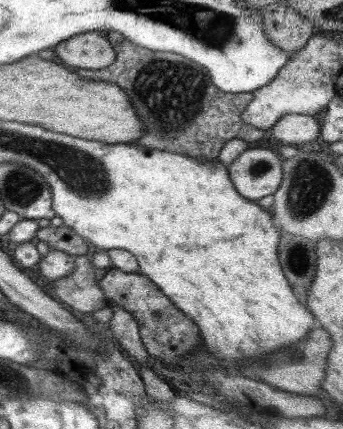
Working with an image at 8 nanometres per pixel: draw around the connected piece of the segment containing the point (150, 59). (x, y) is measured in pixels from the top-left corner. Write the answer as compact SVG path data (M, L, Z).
M116 31L106 33L106 39L116 53L116 61L104 71L74 73L82 79L116 83L128 95L128 101L132 103L132 109L136 111L136 117L140 119L144 131L138 137L140 147L172 151L178 155L190 156L196 161L211 161L217 160L222 145L230 139L256 141L268 133L266 130L256 131L255 127L246 125L238 117L252 99L250 92L240 95L224 93L210 83L208 71L204 71L204 67L180 55L144 51L142 47L128 43L128 39Z

